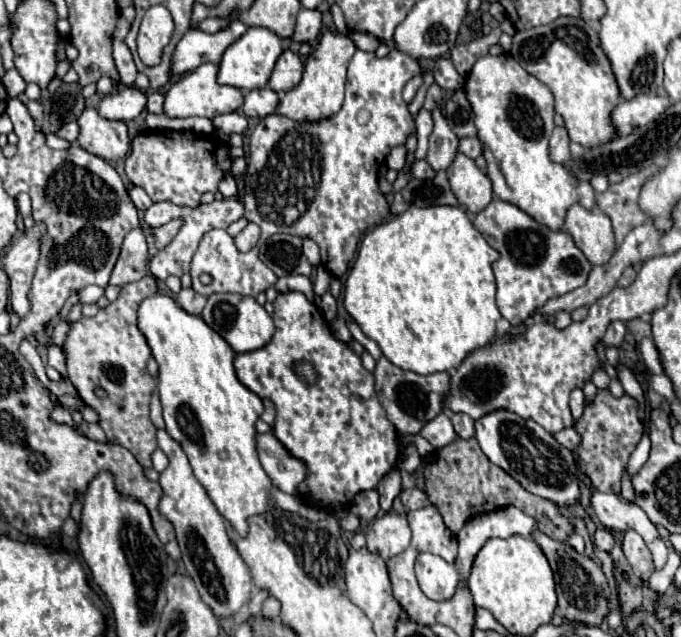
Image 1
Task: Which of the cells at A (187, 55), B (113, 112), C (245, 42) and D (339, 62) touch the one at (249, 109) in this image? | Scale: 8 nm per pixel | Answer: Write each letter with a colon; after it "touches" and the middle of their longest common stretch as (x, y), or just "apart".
A: apart
B: apart
C: touches (255, 88)
D: touches (277, 103)

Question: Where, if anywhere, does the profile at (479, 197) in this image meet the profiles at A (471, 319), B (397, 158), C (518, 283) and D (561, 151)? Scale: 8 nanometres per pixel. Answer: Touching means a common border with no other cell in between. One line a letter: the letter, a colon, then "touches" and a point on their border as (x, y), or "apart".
A: touches (464, 208)
B: apart
C: touches (483, 207)
D: apart

